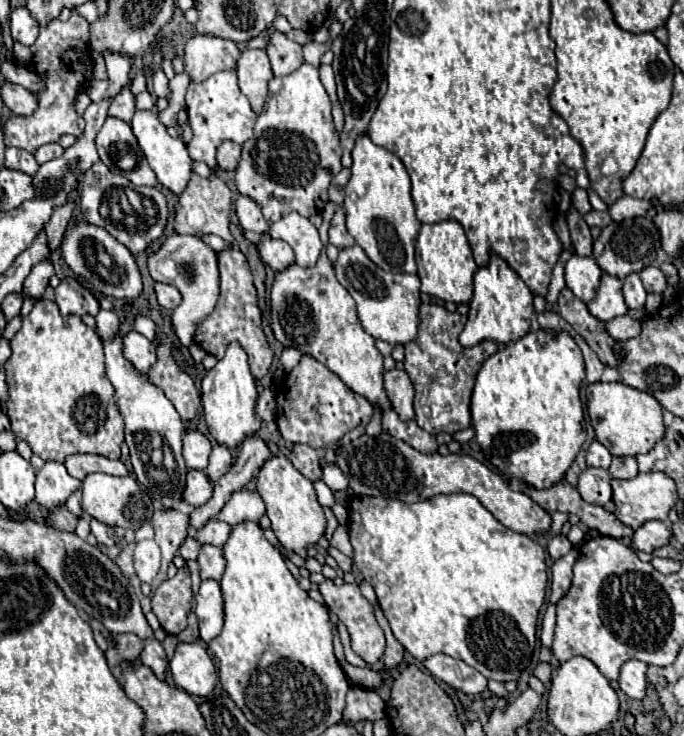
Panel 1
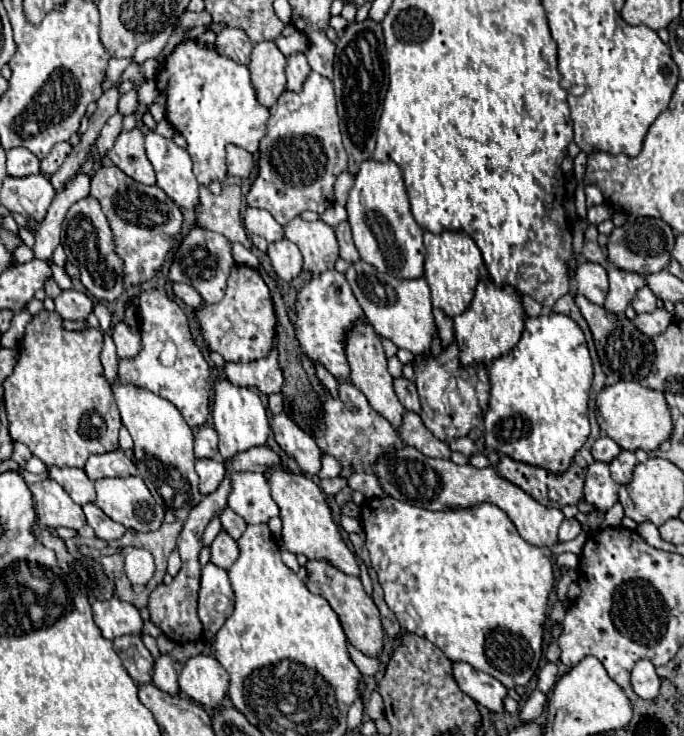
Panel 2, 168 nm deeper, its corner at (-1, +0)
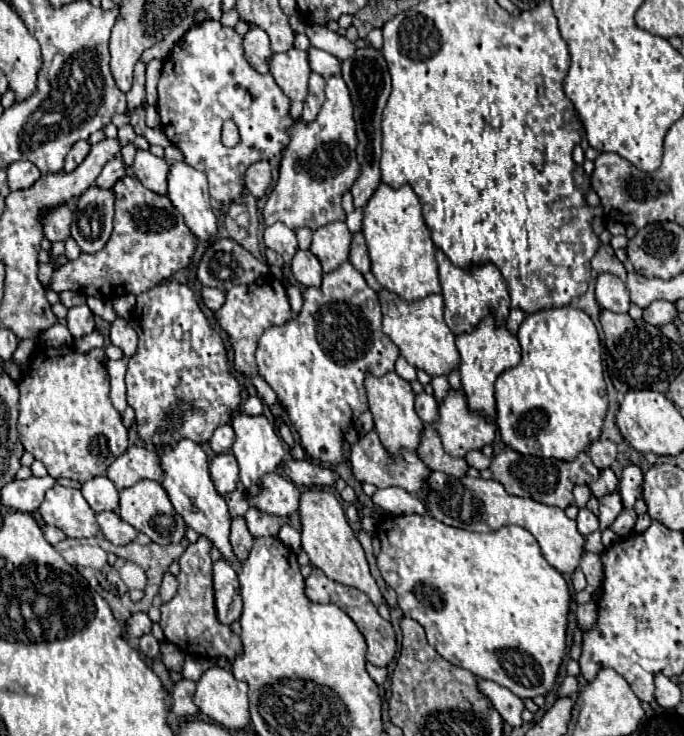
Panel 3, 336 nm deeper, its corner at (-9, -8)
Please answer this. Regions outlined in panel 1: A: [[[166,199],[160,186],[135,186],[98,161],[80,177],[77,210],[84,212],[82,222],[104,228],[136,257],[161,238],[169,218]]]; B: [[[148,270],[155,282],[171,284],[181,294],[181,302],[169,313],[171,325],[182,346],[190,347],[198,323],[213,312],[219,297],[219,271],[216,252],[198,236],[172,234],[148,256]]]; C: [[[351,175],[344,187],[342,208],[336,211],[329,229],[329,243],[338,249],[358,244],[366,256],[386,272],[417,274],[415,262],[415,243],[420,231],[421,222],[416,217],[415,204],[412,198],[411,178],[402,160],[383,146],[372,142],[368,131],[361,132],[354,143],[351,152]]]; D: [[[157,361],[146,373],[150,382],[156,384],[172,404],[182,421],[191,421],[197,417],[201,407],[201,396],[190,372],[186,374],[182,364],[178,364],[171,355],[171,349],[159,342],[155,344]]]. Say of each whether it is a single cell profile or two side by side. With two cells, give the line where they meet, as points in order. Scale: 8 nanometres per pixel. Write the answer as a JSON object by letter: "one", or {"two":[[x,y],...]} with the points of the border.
{"A":"one","B":"one","C":{"two":[[342,208],[346,229],[353,237],[355,243]]},"D":"one"}

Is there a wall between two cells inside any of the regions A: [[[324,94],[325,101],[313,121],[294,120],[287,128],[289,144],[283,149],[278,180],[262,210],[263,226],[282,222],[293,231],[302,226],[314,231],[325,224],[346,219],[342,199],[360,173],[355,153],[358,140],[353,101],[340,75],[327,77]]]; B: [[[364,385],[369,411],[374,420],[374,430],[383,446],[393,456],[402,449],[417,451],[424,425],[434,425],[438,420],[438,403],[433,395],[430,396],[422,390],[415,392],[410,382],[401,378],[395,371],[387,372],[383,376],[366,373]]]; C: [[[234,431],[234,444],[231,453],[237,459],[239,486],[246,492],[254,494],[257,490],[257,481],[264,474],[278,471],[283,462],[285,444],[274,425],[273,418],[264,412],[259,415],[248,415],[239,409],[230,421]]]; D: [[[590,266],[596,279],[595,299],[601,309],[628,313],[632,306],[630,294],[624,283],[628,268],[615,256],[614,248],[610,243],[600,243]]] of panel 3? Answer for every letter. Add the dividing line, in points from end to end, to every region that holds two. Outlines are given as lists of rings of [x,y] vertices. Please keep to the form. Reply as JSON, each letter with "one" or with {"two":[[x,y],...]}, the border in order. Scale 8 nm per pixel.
{"A":"one","B":{"two":[[416,392],[413,398],[413,409],[424,424]]},"C":"one","D":{"two":[[595,275],[601,272],[608,272],[616,275],[623,281]]}}

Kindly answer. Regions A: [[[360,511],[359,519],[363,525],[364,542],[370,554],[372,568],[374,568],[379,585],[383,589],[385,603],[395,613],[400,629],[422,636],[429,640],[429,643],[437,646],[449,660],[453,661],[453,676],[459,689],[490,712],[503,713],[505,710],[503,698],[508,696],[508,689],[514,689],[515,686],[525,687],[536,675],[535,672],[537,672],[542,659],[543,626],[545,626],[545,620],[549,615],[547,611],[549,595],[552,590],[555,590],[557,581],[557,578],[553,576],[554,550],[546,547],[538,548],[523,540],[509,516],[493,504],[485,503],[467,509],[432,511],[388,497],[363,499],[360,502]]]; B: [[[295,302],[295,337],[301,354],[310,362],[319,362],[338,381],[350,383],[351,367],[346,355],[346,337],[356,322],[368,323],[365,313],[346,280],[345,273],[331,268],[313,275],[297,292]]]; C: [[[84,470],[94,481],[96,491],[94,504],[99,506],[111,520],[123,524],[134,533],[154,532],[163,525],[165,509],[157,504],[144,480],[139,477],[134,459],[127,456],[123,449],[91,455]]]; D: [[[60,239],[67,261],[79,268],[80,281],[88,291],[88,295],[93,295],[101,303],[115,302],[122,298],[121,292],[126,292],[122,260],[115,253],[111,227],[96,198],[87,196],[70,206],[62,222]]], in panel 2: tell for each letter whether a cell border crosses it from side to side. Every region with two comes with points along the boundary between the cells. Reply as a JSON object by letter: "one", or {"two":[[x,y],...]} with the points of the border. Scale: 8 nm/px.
{"A":{"two":[[453,662],[465,661],[475,668],[492,675],[507,689]]},"B":"one","C":{"two":[[137,475],[103,477],[94,481]]},"D":"one"}

